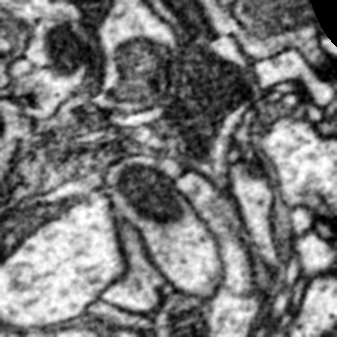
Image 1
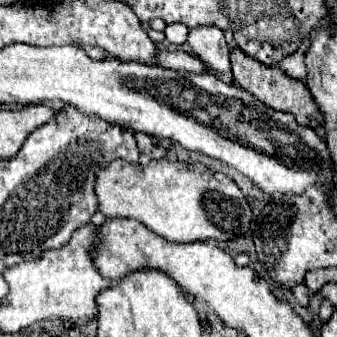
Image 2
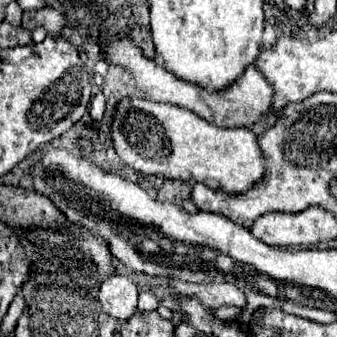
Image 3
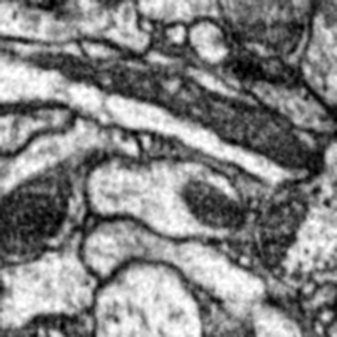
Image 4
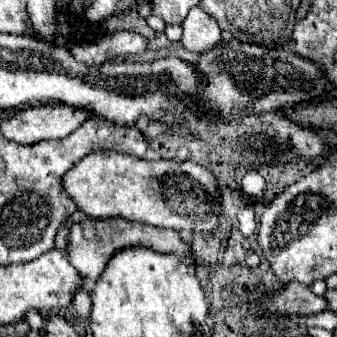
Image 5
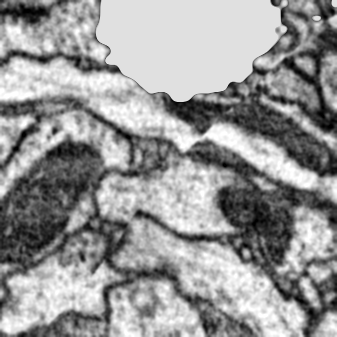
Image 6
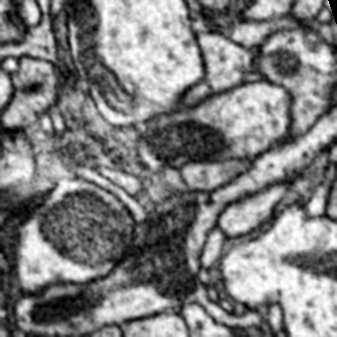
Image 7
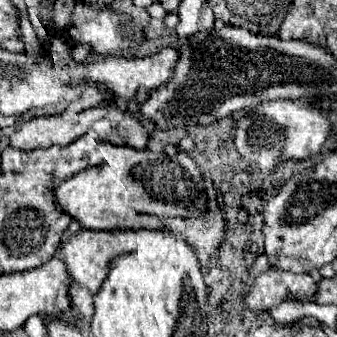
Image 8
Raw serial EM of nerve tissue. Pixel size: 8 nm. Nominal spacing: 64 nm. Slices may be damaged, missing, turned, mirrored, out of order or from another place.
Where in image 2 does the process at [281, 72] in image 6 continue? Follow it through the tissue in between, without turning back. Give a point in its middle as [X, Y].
[272, 87]

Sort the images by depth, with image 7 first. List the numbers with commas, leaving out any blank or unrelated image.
7, 1, 8, 5, 3, 4, 2, 6

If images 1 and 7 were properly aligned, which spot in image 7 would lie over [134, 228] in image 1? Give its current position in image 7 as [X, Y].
[181, 108]

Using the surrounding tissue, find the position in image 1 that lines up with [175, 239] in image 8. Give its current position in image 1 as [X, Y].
[85, 203]

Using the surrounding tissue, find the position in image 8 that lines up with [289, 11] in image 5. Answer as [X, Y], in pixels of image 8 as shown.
[285, 1]

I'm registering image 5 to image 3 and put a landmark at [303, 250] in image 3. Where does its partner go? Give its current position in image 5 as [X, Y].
[25, 103]

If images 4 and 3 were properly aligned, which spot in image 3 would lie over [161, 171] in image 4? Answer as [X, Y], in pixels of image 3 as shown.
[176, 167]

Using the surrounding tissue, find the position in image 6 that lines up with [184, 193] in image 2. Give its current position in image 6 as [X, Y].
[191, 186]

